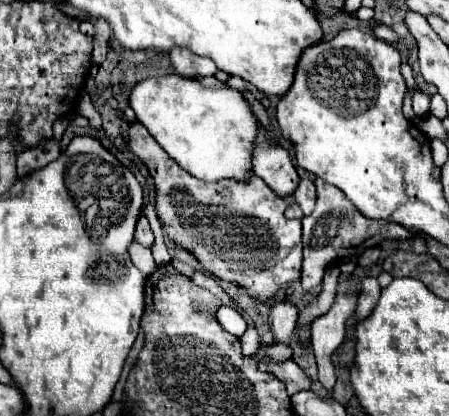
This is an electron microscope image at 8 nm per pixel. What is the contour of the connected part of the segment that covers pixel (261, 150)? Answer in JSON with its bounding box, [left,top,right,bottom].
[252,122,300,196]

